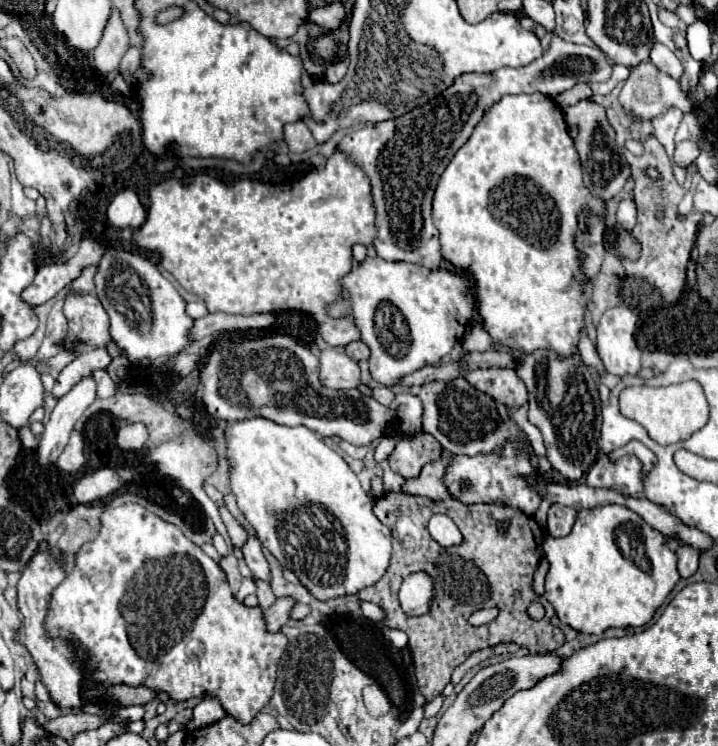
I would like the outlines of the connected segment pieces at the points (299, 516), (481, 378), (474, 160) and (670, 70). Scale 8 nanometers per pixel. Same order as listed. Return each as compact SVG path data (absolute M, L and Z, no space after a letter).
M266 418L232 422L226 430L228 462L232 466L232 492L238 508L256 530L258 540L272 556L288 566L300 584L320 602L352 596L374 586L390 564L390 528L384 526L372 512L372 500L362 490L358 476L340 454L324 444L316 432L304 426L280 426Z
M476 370L476 374L468 374L466 380L470 386L486 392L506 408L520 408L528 402L526 384L514 370Z
M544 94L504 96L500 102L496 102L496 106L492 106L492 110L488 110L488 114L482 118L482 122L474 128L468 142L450 160L450 164L444 170L444 174L440 176L436 192L434 192L432 220L434 220L434 226L440 232L440 244L442 244L444 260L450 262L456 272L466 272L466 276L474 280L476 308L478 308L478 314L482 318L482 328L490 334L490 338L494 342L498 342L502 346L508 346L516 352L524 352L524 354L530 354L530 352L540 350L540 348L548 348L548 350L554 350L560 360L578 354L578 340L586 332L586 320L584 320L584 308L586 308L584 282L586 282L586 278L580 272L580 266L582 266L580 262L584 260L584 254L576 248L574 236L576 236L576 228L578 228L578 214L582 212L584 206L592 214L596 214L600 218L606 218L604 200L594 196L582 182L580 156L578 156L578 152L574 148L574 142L568 134L568 124L564 122L562 110L558 110L556 102L552 102L552 98L548 98Z
M654 42L652 52L650 52L650 62L664 74L672 76L674 80L680 80L684 74L684 66L682 62L676 58L676 54L672 54L672 50L668 50L664 44Z

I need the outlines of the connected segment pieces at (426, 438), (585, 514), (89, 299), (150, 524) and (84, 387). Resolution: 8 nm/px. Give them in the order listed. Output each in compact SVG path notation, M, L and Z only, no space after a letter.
M418 432L408 438L400 438L388 462L390 468L402 478L418 478L424 464L440 458L442 446L428 432Z
M618 504L580 510L568 536L548 536L544 540L544 554L550 562L544 596L554 606L562 624L568 624L576 632L584 634L602 634L606 628L638 628L648 624L656 608L680 580L676 554L670 550L664 536L648 526L636 512Z
M68 296L64 304L64 314L70 326L70 338L90 344L94 348L104 348L110 340L108 314L100 300L94 296Z
M132 502L122 504L118 508L112 508L112 510L106 510L102 514L102 528L100 528L98 538L80 548L80 552L76 556L74 570L64 578L64 582L52 594L52 602L50 602L50 610L48 610L48 618L46 618L46 628L52 636L78 640L84 648L88 648L88 652L92 652L92 664L96 666L96 670L94 672L88 670L88 674L96 674L96 678L108 678L110 684L160 686L160 690L164 690L164 694L168 694L174 700L188 700L188 698L200 696L200 694L216 696L222 702L224 710L240 722L250 722L272 698L278 660L286 648L284 634L280 634L280 632L268 634L268 630L264 630L264 616L262 616L260 606L248 608L232 596L224 570L212 558L208 558L196 544L192 544L180 532L178 526L160 520L156 514L148 512L144 506L132 504Z
M94 378L80 380L68 394L64 394L52 416L46 424L44 434L40 436L38 448L36 448L36 464L38 466L50 466L56 464L58 456L62 454L70 432L74 430L74 424L82 416L82 412L94 402L96 396L96 382Z

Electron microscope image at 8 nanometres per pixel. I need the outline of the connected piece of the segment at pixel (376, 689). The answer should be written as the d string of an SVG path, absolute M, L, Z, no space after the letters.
M372 684L364 690L364 704L372 716L384 716L390 710L390 700L378 684Z

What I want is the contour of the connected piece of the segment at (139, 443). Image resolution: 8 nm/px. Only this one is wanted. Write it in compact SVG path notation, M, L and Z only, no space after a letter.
M124 424L118 430L116 442L120 448L142 448L148 440L148 430L144 424Z

